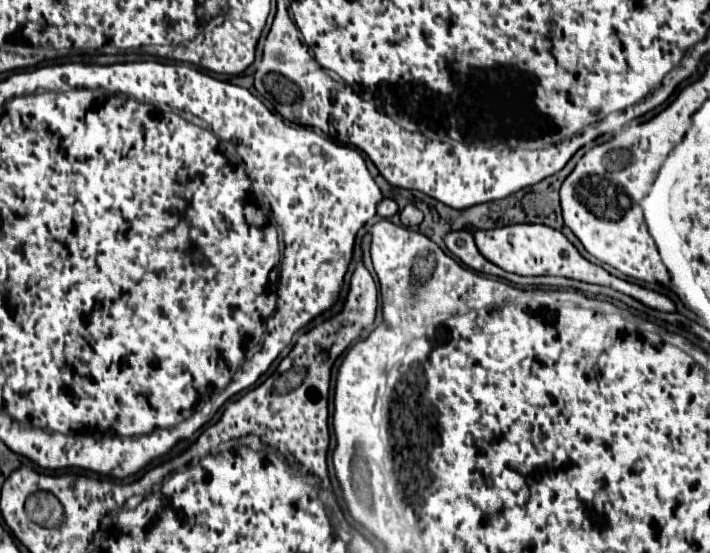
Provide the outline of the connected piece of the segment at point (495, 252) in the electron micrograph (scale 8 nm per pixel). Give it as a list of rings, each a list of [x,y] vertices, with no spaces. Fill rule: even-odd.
[[[511,224],[511,226],[503,226],[503,228],[493,228],[493,230],[475,230],[473,236],[475,236],[475,244],[477,244],[479,252],[489,262],[503,268],[505,272],[513,272],[519,276],[563,276],[563,278],[571,278],[571,280],[579,280],[579,282],[609,286],[609,288],[619,290],[619,292],[639,300],[641,304],[659,310],[659,312],[675,312],[675,304],[667,296],[657,294],[657,292],[653,292],[645,286],[639,286],[635,282],[627,282],[617,276],[611,276],[601,266],[587,262],[577,252],[577,248],[555,228],[549,228],[543,224]]]

